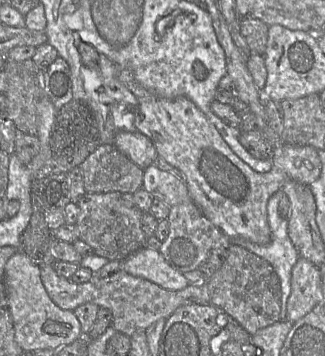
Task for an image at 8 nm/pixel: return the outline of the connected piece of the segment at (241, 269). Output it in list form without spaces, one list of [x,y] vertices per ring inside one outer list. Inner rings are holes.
[[[229,244],[224,263],[206,282],[210,303],[234,318],[250,335],[281,321],[281,284],[270,262],[243,246]]]

